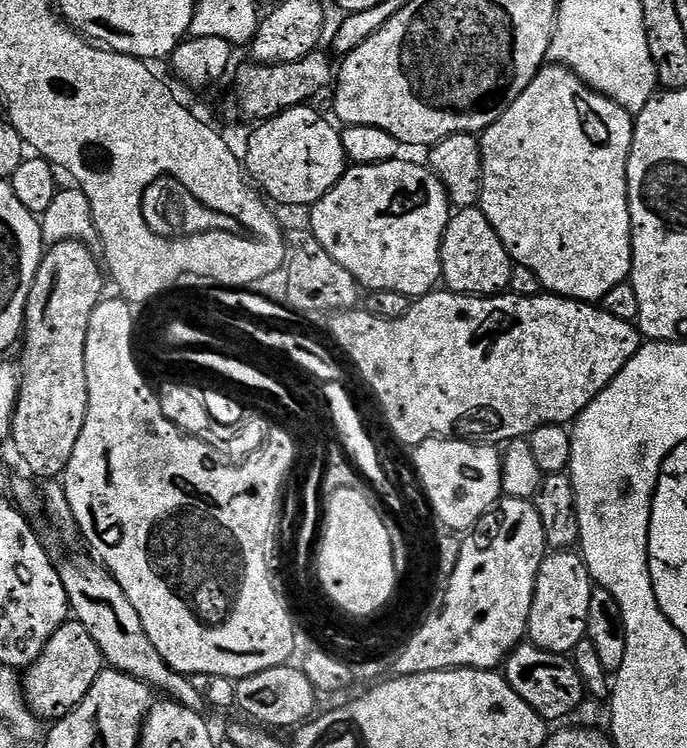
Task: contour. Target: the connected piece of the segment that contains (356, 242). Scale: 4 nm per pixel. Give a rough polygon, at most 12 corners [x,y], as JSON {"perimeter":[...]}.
{"perimeter":[[427,163],[349,167],[310,227],[361,289],[427,296],[450,201]]}

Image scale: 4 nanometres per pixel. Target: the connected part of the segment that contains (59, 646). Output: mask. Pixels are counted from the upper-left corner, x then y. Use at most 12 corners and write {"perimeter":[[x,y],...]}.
{"perimeter":[[69,618],[23,673],[41,722],[70,714],[106,661]]}

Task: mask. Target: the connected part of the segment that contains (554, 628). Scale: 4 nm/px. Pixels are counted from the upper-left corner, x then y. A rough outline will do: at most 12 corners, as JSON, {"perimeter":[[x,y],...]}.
{"perimeter":[[576,550],[538,570],[527,639],[575,653],[588,635],[592,575]]}

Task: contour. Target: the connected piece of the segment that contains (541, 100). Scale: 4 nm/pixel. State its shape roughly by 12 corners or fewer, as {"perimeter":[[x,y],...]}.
{"perimeter":[[545,66],[479,207],[549,293],[632,275],[633,113]]}

